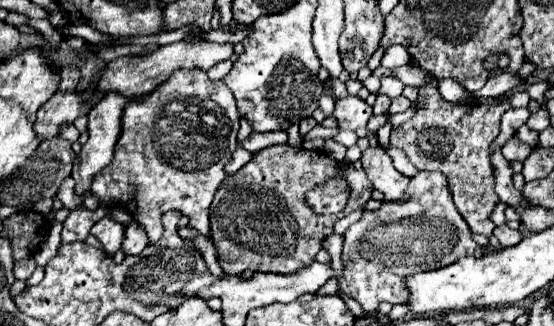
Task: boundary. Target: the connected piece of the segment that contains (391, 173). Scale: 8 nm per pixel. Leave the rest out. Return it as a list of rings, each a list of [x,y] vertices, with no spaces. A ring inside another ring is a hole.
[[[368,148],[362,152],[362,166],[368,174],[368,180],[376,190],[384,194],[384,202],[404,202],[410,178],[400,174],[392,166],[392,158],[382,148]]]

